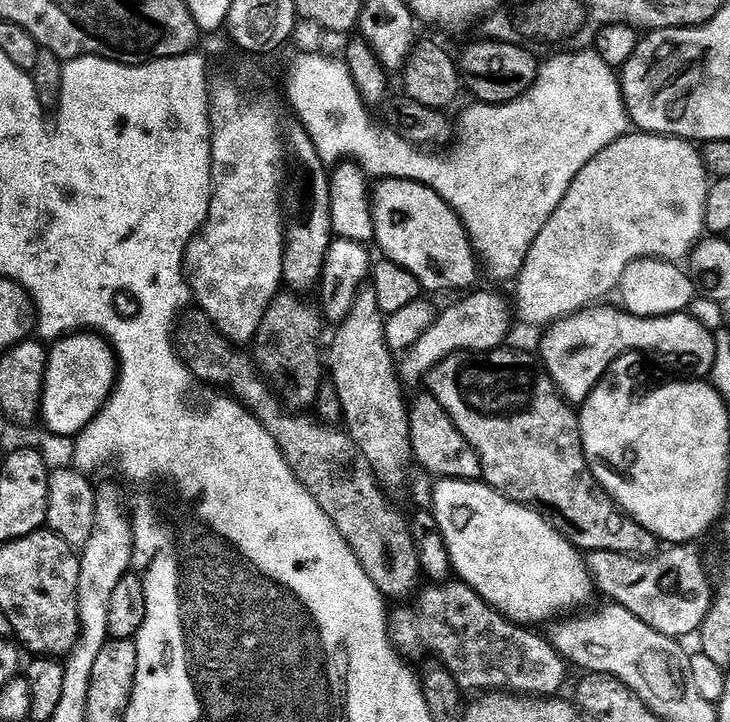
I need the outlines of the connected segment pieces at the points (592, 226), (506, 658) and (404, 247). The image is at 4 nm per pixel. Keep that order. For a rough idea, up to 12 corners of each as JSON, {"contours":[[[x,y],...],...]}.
{"contours":[[[701,149],[602,150],[530,246],[514,312],[551,326],[706,232]],[[452,578],[390,612],[464,694],[556,698],[570,665]],[[425,184],[375,185],[375,243],[425,293],[475,289],[481,261]]]}

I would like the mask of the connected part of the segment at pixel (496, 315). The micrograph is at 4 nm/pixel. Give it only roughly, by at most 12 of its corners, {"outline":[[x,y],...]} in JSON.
{"outline":[[473,291],[433,319],[398,371],[420,380],[455,352],[491,354],[510,304]]}

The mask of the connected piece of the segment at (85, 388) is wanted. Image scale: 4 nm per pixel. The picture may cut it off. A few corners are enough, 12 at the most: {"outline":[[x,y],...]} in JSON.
{"outline":[[103,336],[57,341],[44,365],[38,416],[79,436],[117,375]]}

